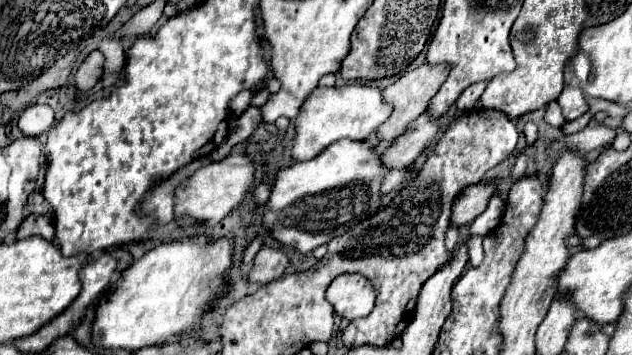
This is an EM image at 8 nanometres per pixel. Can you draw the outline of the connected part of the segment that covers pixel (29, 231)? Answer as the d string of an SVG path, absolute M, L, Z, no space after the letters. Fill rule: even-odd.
M29 215L29 217L21 223L21 227L19 227L19 231L17 231L17 239L21 241L21 239L33 237L33 235L41 235L41 237L45 237L47 241L53 239L55 227L53 227L53 221L51 221L49 215Z

